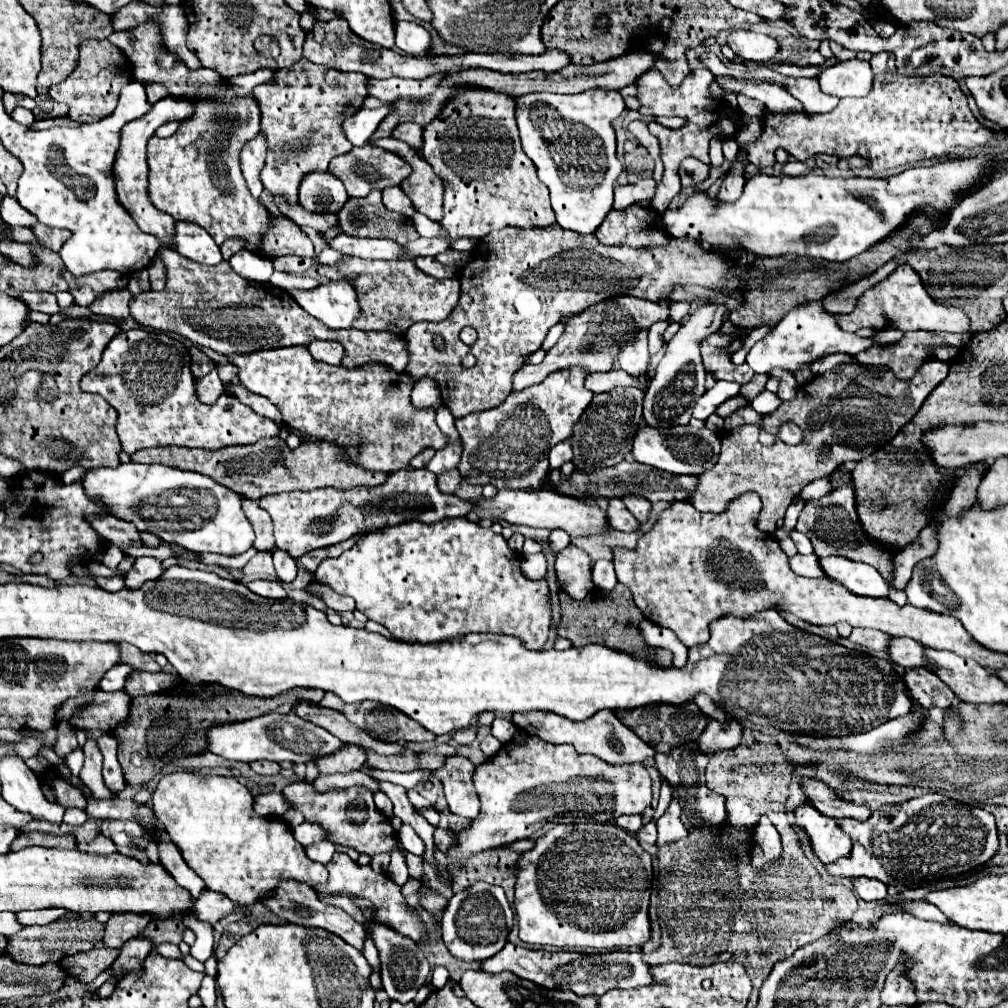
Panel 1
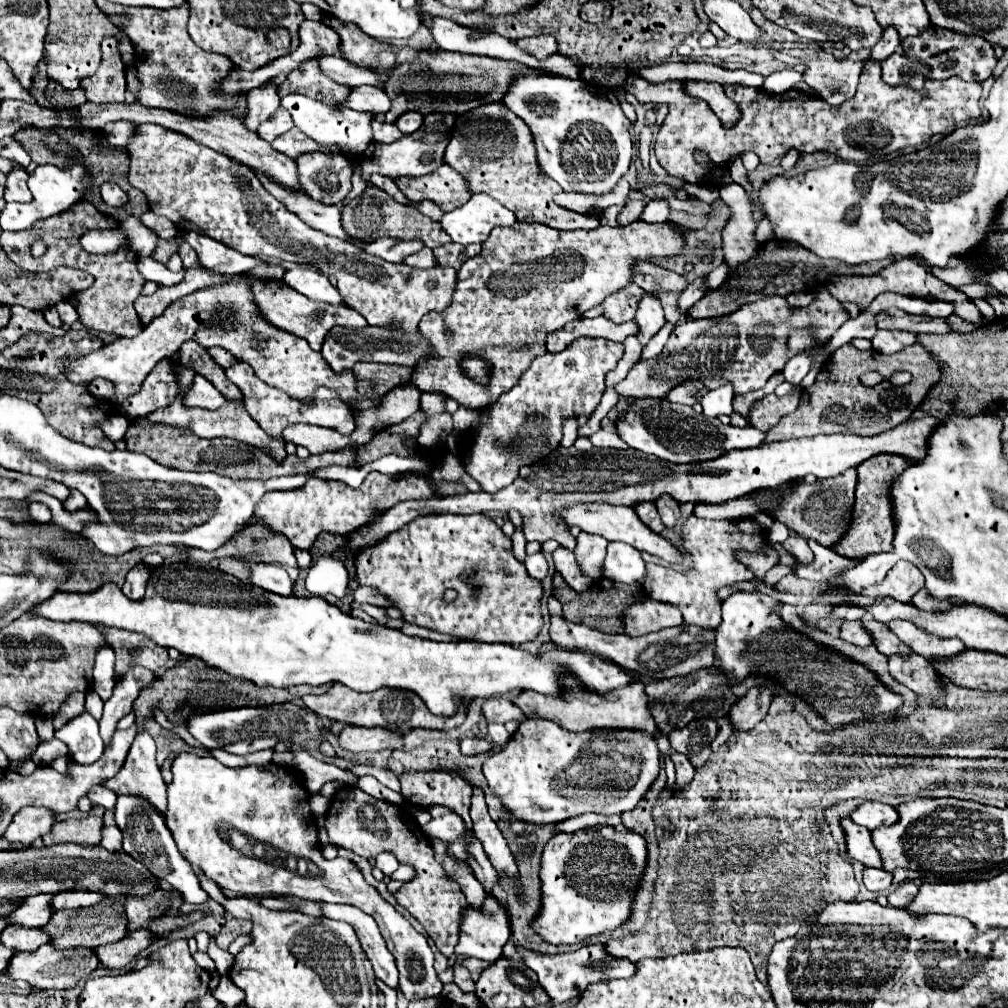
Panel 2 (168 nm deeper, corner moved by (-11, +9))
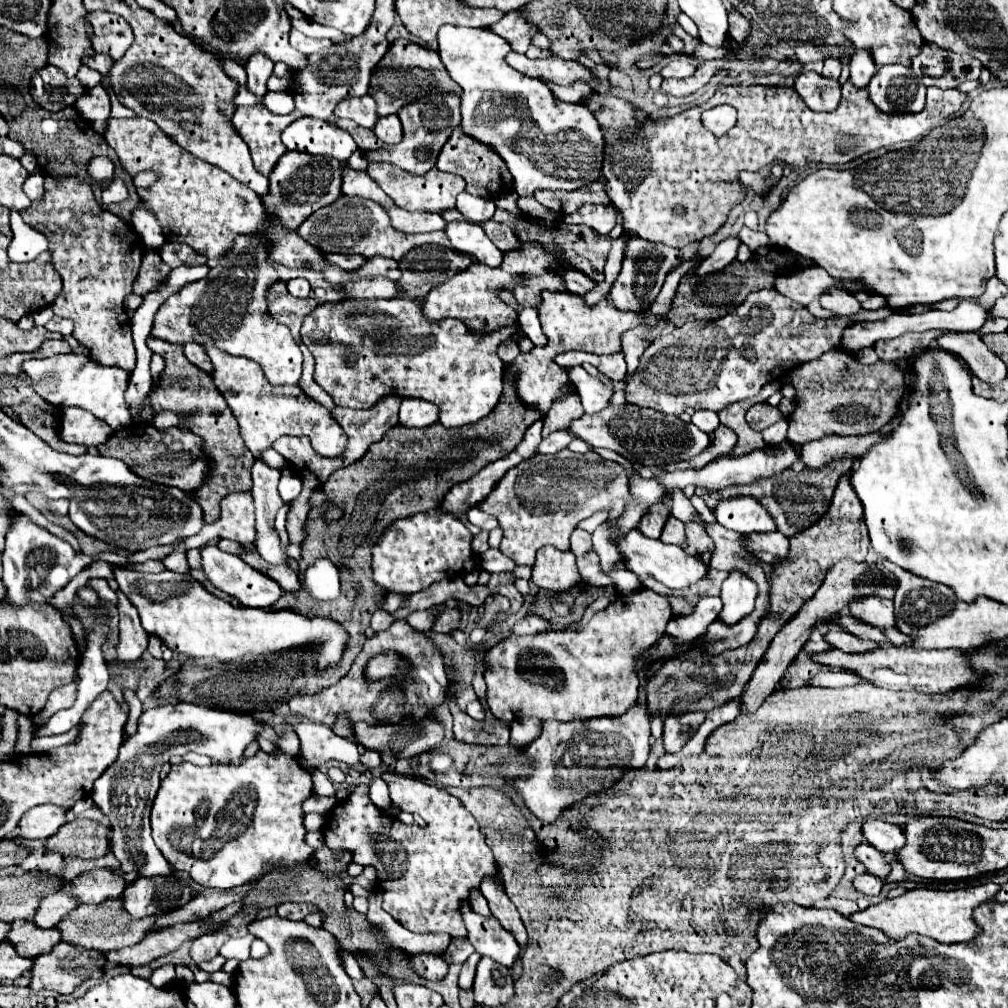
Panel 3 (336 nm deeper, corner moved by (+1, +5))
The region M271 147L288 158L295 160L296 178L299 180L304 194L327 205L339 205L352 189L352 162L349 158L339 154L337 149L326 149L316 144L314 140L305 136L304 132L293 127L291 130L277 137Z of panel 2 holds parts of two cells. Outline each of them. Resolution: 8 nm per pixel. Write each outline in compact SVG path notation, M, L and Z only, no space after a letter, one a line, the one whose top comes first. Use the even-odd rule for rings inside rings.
M296 127L283 134L282 137L277 137L271 143L271 147L293 160L296 160L300 154L306 154L311 151L338 153L337 149L326 149L326 147L319 146L319 144L305 136L304 132L301 132Z
M311 151L295 160L304 194L327 205L339 205L352 189L352 162L339 153Z

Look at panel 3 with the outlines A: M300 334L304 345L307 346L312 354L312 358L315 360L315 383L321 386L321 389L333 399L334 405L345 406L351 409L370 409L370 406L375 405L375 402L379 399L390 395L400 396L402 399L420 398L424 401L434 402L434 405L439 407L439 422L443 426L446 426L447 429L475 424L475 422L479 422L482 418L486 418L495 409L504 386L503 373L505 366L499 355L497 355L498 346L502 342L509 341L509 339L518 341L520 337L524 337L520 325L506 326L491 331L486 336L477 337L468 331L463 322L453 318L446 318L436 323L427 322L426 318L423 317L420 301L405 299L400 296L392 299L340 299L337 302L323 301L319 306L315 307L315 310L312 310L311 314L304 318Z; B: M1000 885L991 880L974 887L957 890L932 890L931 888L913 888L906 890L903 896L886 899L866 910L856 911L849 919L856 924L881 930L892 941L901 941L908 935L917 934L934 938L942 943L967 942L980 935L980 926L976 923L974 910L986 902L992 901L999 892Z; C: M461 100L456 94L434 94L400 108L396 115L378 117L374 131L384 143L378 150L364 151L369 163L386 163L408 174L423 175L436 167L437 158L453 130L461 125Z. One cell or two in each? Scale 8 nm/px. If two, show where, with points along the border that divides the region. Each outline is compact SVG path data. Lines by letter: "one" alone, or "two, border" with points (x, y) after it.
A: one
B: one
C: two, border (396, 114), (400, 119), (402, 127), (401, 138), (394, 144), (384, 145)

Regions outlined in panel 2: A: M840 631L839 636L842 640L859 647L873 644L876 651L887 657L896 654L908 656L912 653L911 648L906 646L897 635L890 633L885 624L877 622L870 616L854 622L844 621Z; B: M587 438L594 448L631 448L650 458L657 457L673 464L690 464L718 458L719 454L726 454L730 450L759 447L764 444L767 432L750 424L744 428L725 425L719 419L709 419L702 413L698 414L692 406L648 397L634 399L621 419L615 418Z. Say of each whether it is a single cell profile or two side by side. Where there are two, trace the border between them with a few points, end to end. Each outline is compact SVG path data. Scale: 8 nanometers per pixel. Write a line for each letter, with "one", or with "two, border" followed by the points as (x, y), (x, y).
A: two, border (862, 619), (862, 628), (871, 638), (872, 643)
B: two, border (614, 420), (616, 433), (628, 447)

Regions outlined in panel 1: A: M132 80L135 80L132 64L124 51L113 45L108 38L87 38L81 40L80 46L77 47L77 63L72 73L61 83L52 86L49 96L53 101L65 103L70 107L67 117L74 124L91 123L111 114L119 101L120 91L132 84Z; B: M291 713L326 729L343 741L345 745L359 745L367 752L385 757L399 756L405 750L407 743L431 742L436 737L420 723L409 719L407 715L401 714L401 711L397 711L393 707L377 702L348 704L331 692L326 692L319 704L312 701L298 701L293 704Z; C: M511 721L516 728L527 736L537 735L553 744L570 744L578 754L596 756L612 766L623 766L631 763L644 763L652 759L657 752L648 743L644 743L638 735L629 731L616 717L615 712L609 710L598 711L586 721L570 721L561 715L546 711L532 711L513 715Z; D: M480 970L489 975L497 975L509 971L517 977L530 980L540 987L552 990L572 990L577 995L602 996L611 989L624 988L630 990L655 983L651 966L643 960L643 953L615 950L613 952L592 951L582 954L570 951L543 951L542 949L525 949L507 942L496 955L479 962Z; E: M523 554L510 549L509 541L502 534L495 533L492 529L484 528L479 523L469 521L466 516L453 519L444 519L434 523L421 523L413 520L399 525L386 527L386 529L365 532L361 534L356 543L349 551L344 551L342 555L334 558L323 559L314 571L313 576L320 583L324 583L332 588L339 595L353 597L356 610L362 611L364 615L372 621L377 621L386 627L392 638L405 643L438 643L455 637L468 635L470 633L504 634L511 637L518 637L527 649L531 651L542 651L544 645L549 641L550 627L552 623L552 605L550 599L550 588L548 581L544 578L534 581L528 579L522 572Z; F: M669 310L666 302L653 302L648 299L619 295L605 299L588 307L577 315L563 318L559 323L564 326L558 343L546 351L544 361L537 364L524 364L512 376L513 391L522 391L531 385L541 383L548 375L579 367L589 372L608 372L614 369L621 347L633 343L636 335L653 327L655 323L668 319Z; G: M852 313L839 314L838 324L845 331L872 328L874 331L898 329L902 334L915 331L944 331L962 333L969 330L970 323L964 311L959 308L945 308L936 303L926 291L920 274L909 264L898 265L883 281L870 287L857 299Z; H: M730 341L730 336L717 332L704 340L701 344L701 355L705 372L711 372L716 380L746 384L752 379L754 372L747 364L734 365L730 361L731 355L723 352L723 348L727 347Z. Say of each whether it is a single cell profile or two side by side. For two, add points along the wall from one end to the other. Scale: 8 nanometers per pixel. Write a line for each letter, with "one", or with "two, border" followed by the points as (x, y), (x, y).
A: one
B: two, border (319, 703), (339, 710), (355, 726), (376, 739), (396, 741), (404, 744)
C: one
D: one
E: one
F: one
G: one
H: one

